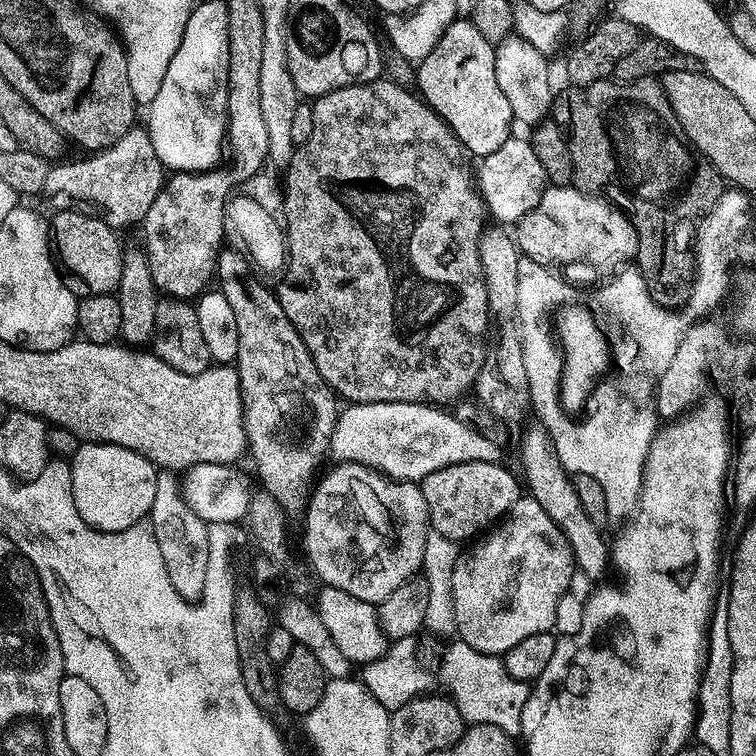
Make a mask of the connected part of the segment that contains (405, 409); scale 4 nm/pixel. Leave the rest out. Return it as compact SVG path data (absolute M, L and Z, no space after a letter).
M426 402L362 403L341 409L330 445L333 457L343 463L356 463L376 469L389 479L419 482L434 470L464 461L499 464L505 458L501 446L476 432L441 407Z

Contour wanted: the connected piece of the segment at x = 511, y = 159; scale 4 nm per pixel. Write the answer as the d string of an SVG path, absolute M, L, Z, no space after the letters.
M516 139L504 140L498 150L479 161L478 192L491 219L493 216L496 219L493 221L504 226L515 225L526 213L534 210L548 184L546 170L542 170L542 162L538 162L538 154L534 154L531 143L527 139Z

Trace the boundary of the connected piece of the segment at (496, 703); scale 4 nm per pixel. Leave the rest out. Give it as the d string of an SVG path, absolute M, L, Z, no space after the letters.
M463 642L455 643L445 650L440 660L440 684L445 688L441 689L448 699L452 700L469 725L489 724L509 734L519 733L529 685L509 676L501 657L479 652Z

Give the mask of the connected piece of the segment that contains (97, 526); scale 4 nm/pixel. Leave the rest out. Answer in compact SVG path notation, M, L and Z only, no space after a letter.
M87 441L73 452L69 468L75 509L84 524L96 531L121 532L141 523L151 513L159 471L136 451L128 447Z

